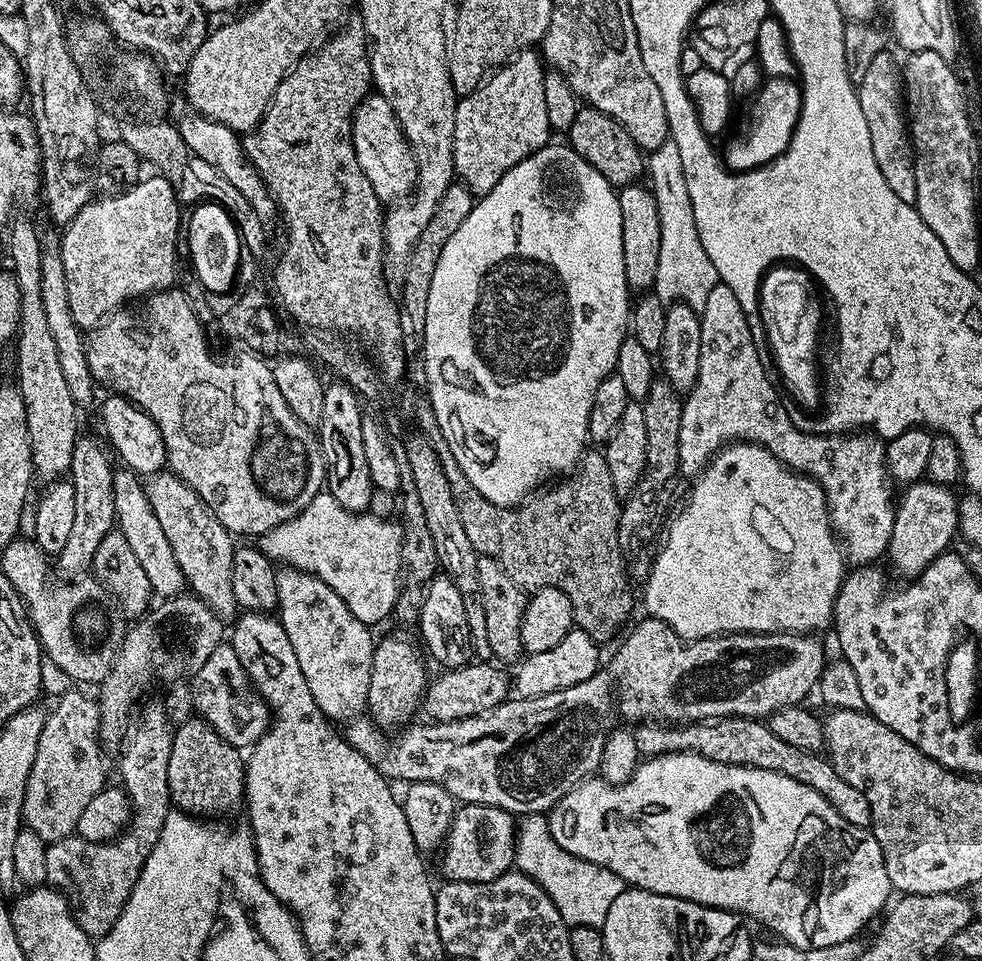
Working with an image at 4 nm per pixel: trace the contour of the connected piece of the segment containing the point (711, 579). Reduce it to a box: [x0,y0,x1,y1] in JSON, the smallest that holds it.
[644,442,846,640]

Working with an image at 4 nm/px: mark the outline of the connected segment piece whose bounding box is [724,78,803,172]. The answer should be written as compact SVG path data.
M771 78L765 83L756 100L746 136L738 137L724 150L724 161L729 171L747 172L776 160L788 148L797 122L800 121L803 104L801 85L788 78Z

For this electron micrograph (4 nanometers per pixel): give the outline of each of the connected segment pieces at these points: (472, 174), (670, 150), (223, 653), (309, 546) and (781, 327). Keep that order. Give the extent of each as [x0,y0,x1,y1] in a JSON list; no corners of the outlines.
[[454,51,552,197],[646,138,718,310],[190,643,273,750],[258,490,403,626],[757,264,824,410]]

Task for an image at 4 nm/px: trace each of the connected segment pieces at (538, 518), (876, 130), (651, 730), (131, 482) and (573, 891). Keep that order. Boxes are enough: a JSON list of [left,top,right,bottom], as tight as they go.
[[436,446,632,646],[857,51,917,205],[635,716,872,829],[112,466,185,598],[515,812,626,928]]

